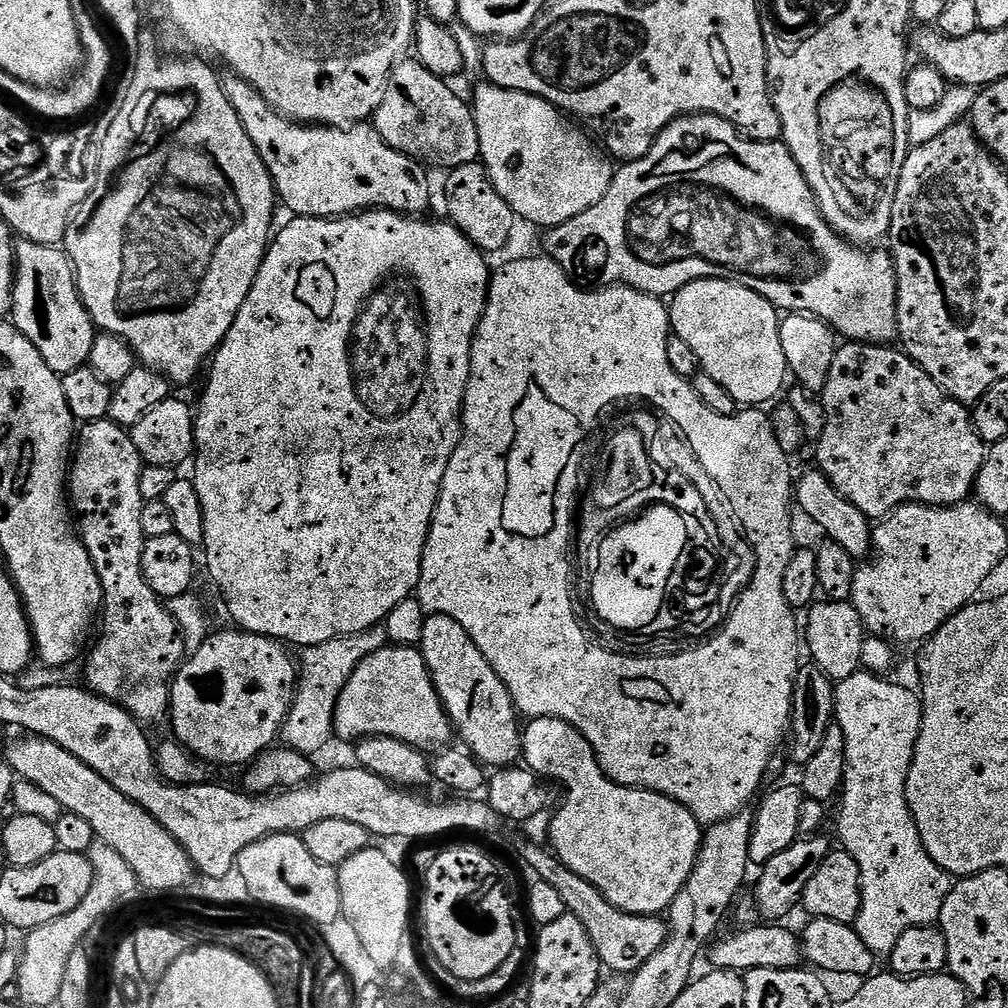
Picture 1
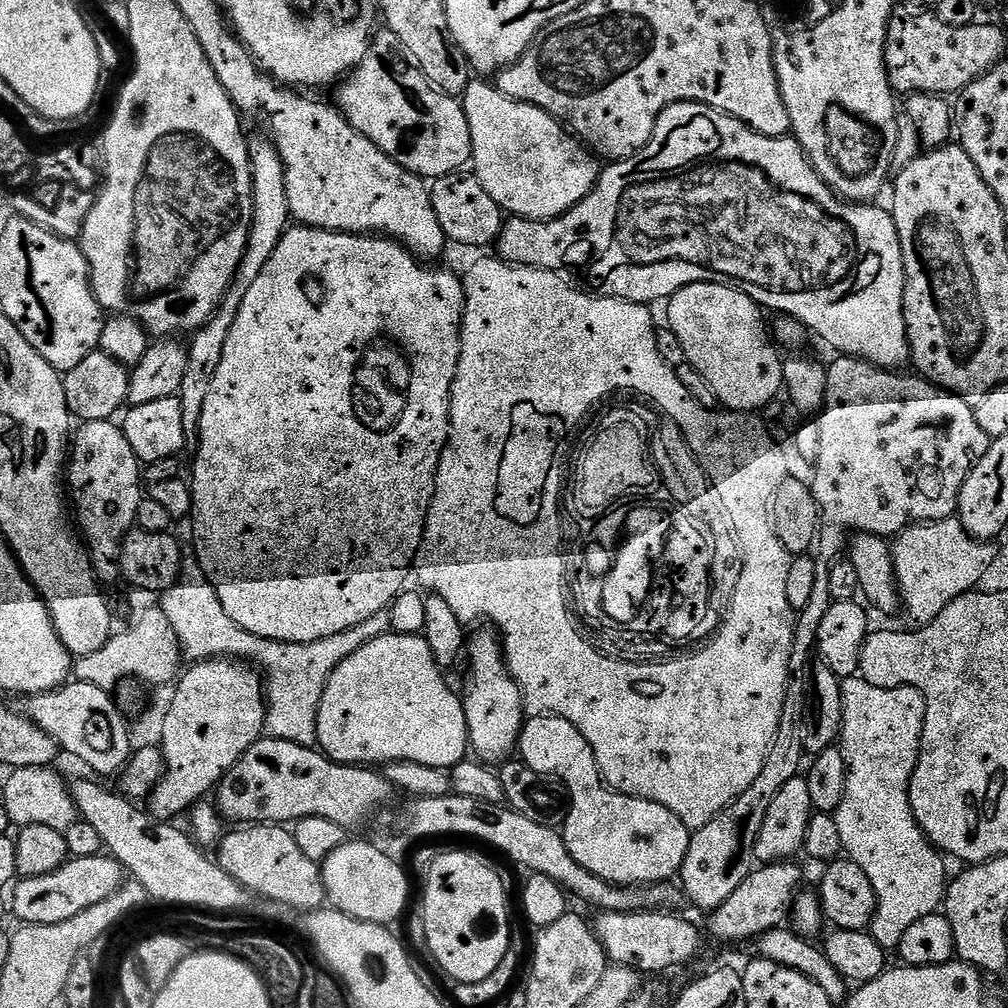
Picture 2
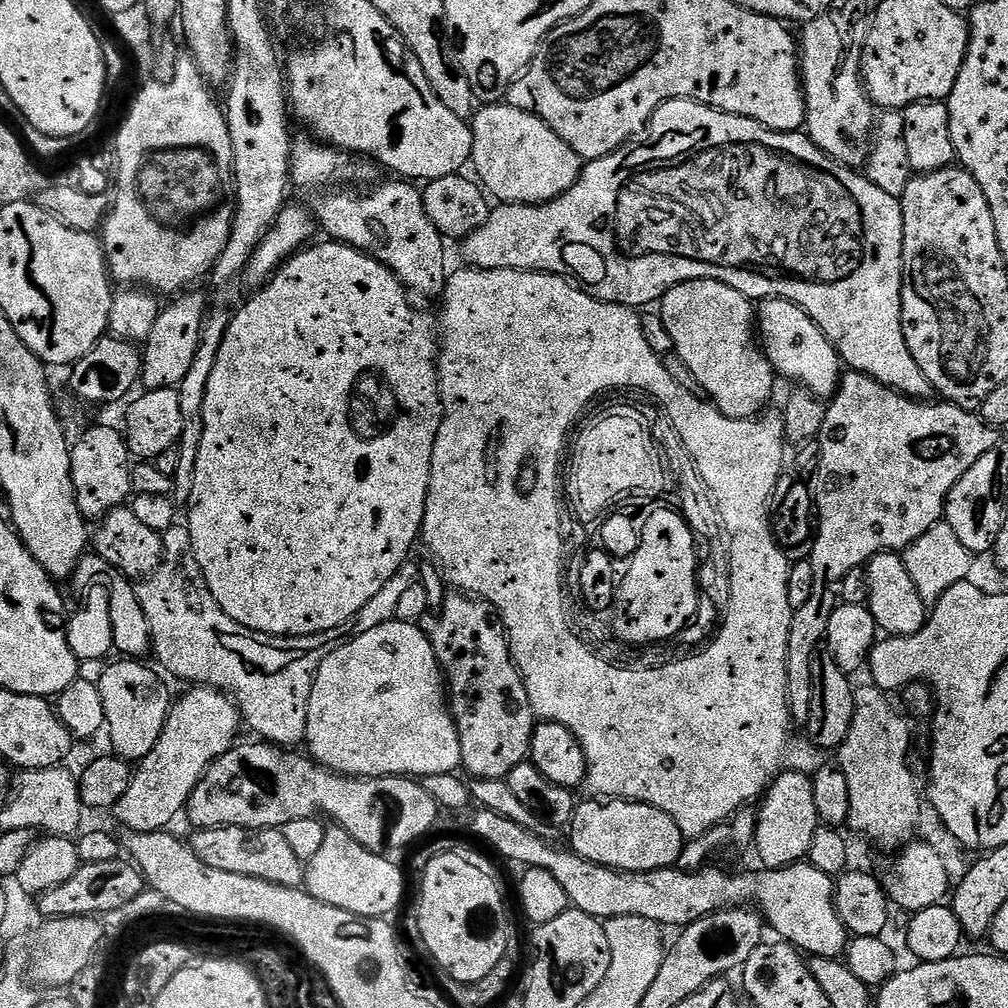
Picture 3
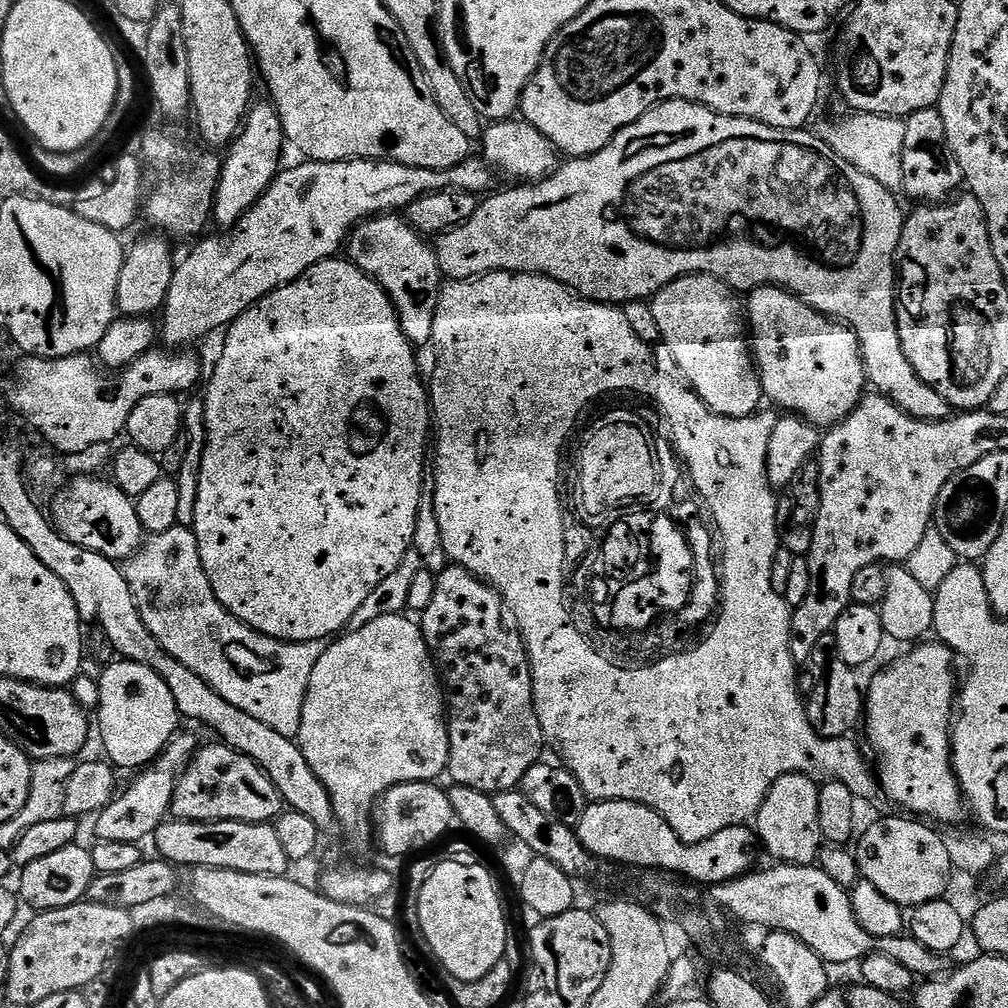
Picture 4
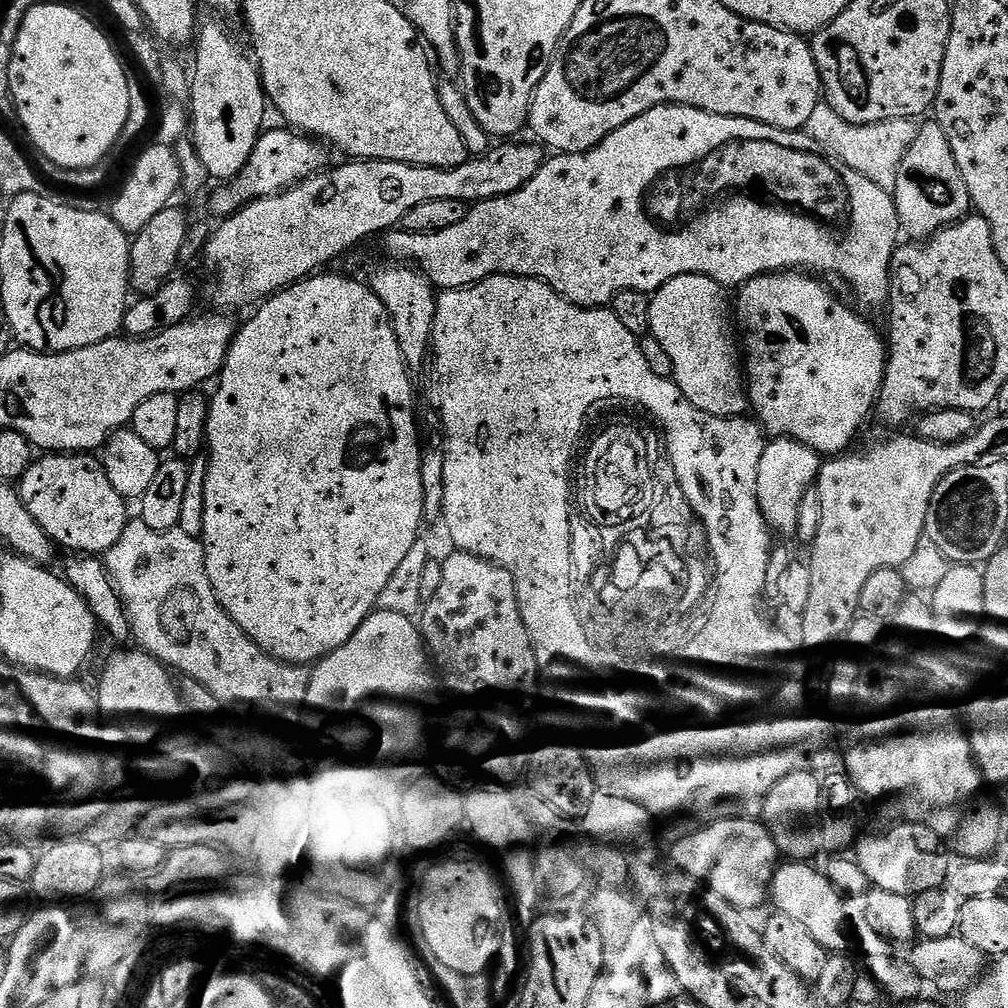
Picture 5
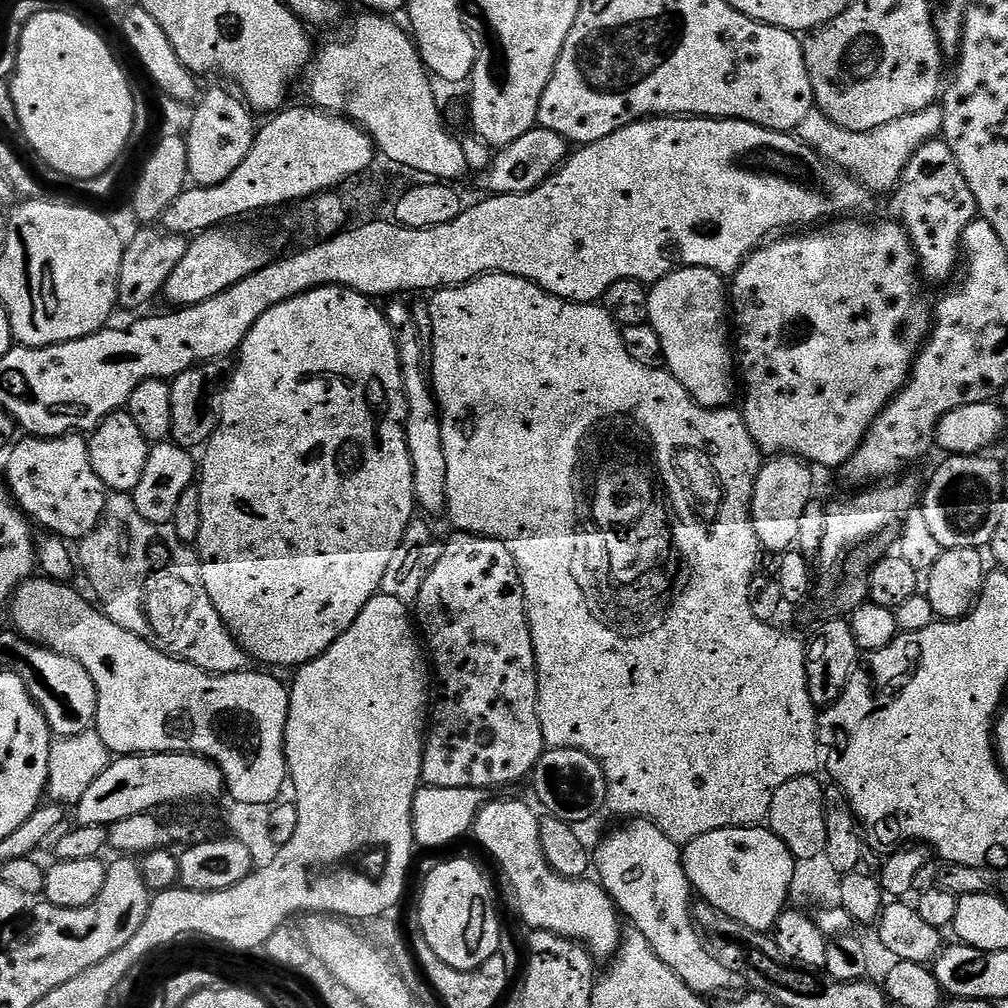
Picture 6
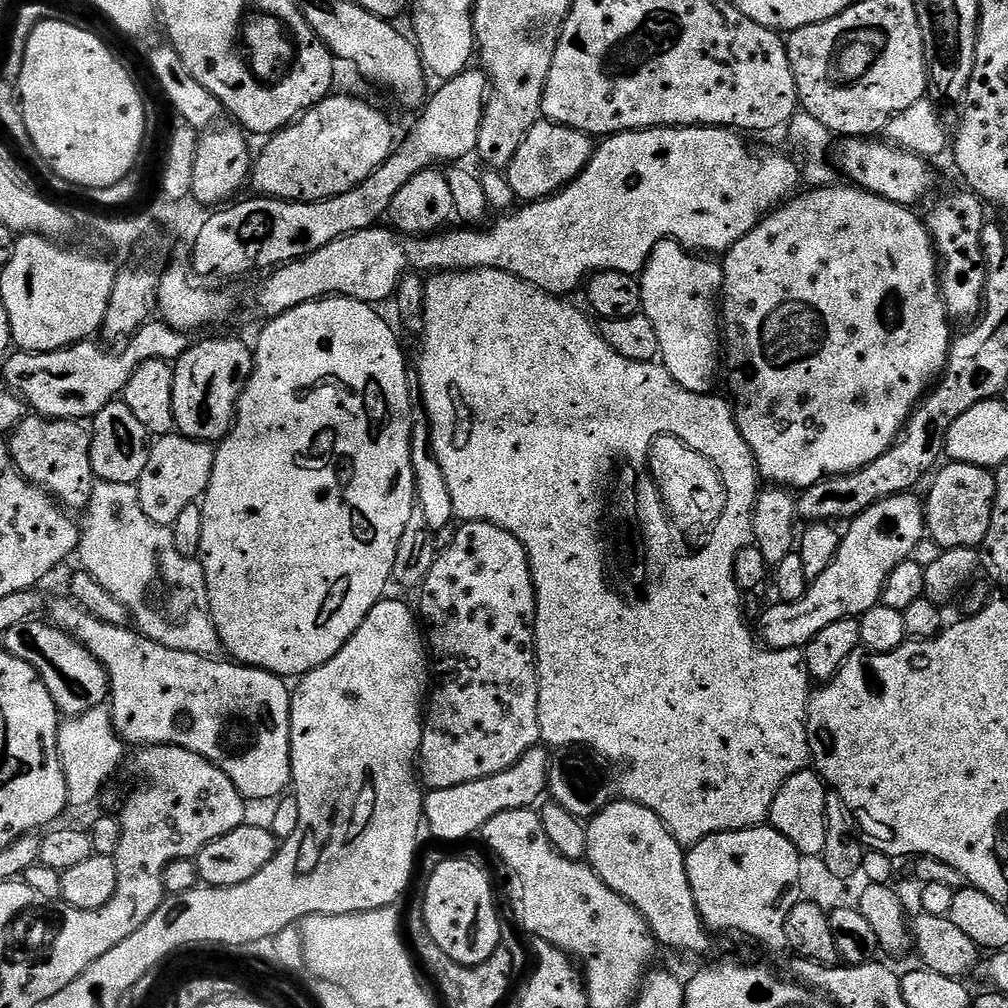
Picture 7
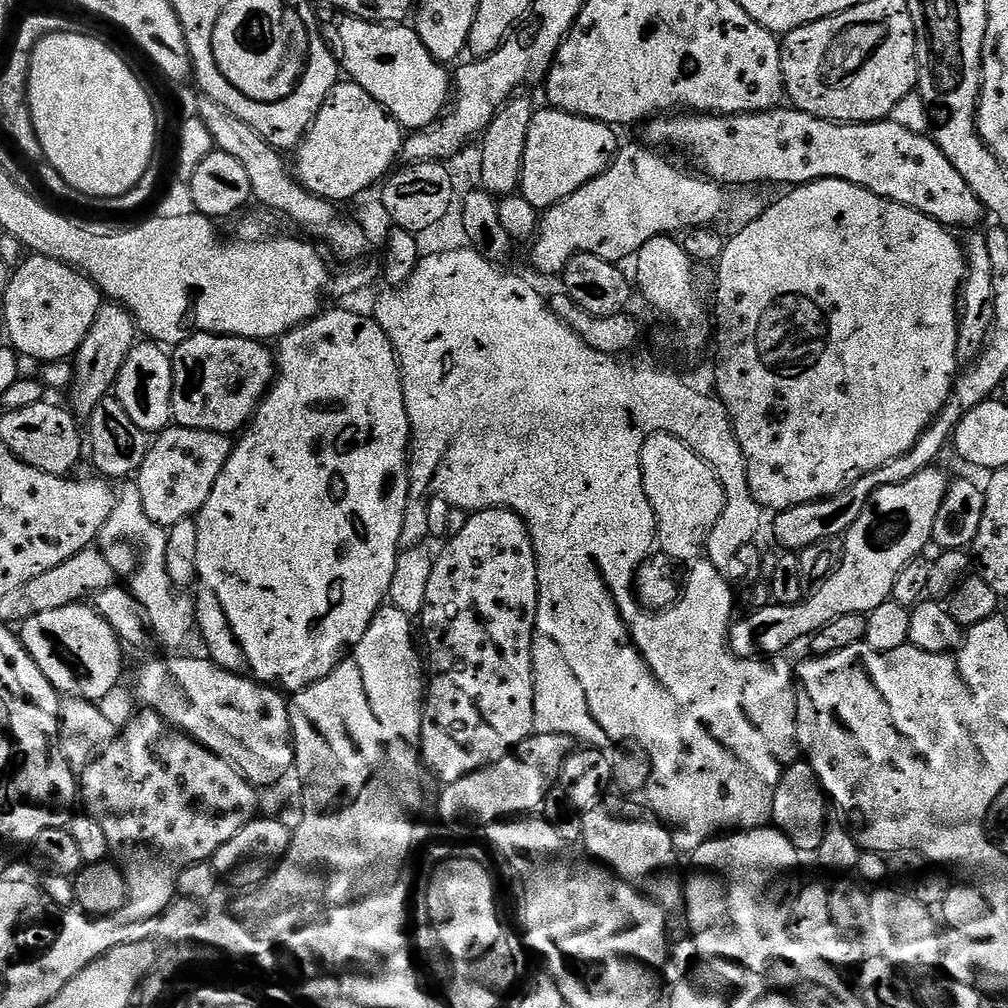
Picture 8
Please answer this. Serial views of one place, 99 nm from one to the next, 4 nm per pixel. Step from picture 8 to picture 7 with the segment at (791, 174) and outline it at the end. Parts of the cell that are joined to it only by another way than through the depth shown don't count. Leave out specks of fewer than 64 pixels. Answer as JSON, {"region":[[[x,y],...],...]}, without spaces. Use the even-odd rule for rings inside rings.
{"region":[[[880,138],[841,139],[835,145],[834,160],[839,171],[843,175],[845,172],[852,179],[849,181],[853,185],[865,188],[868,192],[875,192],[895,204],[916,206],[932,188],[932,168],[928,165],[931,163],[925,157],[916,156],[913,152],[898,148]]]}

